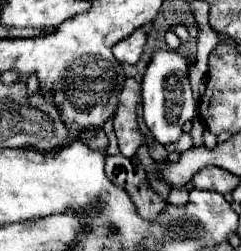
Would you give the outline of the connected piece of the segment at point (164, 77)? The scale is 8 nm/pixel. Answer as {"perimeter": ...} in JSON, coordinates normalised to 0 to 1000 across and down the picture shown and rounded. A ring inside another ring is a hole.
{"perimeter":[[[668,195],[635,219],[635,235],[602,283],[602,307],[593,307],[602,490],[627,522],[627,538],[643,546],[643,562],[660,562],[668,578],[734,570],[759,530],[759,498],[817,466],[817,410],[793,378],[776,275],[784,275],[784,243],[759,211]]]}

